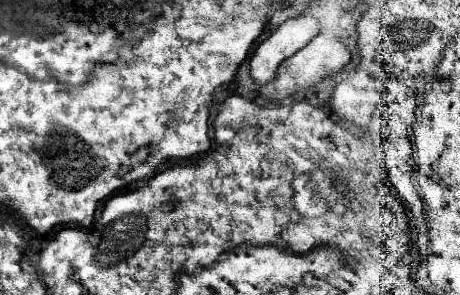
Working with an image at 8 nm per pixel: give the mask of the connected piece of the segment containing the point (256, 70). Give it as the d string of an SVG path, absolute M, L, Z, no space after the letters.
M297 16L283 22L267 40L263 40L251 58L251 76L257 84L273 80L279 60L293 56L309 40L319 34L317 20L313 16Z

